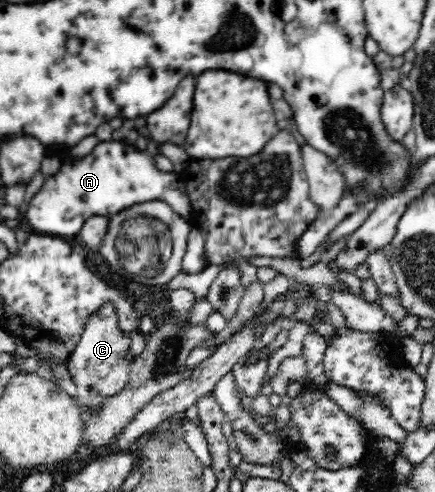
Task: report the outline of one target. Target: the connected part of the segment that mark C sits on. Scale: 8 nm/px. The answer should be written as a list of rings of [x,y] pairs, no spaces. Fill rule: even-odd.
[[[111,301],[103,304],[97,312],[93,312],[93,315],[89,317],[68,366],[70,378],[77,385],[75,397],[78,404],[95,408],[107,396],[121,392],[123,386],[129,382],[131,358],[133,358],[133,353],[130,351],[130,333],[121,330],[115,303]]]

